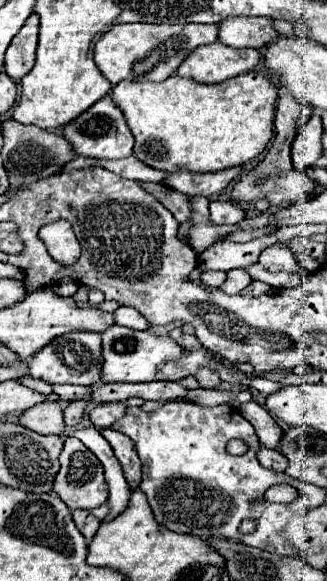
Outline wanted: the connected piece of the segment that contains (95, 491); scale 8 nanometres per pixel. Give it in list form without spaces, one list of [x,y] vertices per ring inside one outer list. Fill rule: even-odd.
[[[74,436],[66,438],[64,450],[60,454],[60,472],[56,474],[54,492],[62,498],[62,502],[68,508],[84,508],[84,510],[98,508],[108,498],[108,484],[104,480],[104,468],[100,466],[100,460]]]

